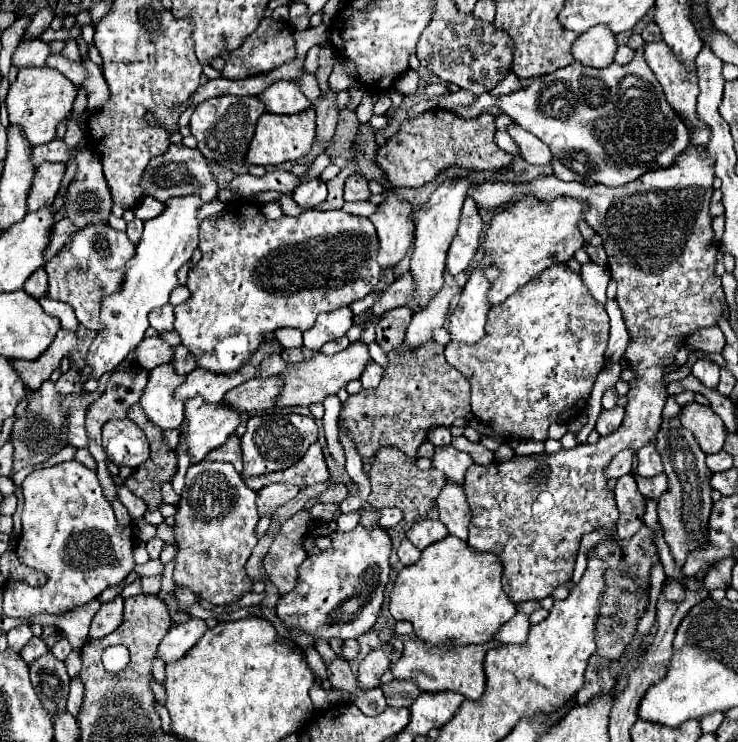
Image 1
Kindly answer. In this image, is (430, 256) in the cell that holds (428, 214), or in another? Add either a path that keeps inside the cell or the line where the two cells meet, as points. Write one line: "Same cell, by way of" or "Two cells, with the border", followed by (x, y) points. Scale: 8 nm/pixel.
Same cell, by way of (434, 235)

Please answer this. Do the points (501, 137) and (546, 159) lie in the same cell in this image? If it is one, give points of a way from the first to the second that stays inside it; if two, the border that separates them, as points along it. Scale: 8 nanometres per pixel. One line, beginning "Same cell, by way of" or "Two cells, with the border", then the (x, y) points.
Two cells, with the border (508, 131), (508, 134), (510, 134), (511, 139), (513, 139), (513, 143), (516, 143), (517, 147), (519, 147), (519, 151), (521, 151), (521, 156)

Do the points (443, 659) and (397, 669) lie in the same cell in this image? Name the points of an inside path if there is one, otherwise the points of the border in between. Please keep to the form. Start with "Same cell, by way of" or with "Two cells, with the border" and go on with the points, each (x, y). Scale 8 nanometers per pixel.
Same cell, by way of (420, 663)

